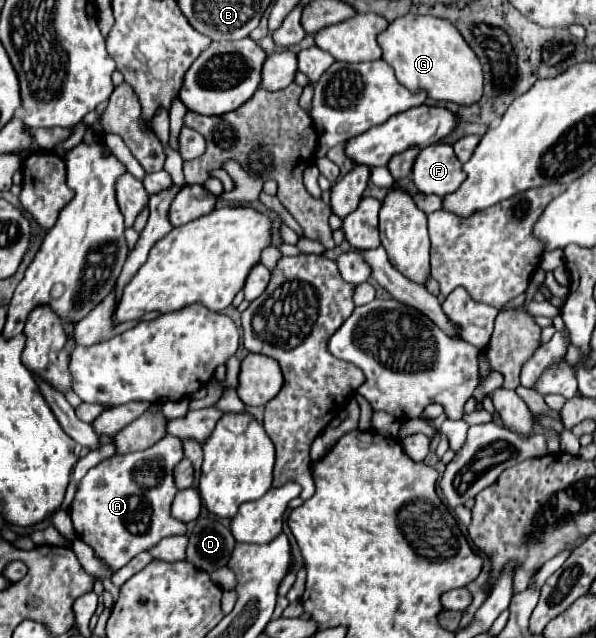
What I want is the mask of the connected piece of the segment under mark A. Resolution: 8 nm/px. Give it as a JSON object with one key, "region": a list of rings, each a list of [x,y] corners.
{"region":[[[166,435],[144,451],[104,459],[82,479],[70,505],[72,525],[76,535],[90,545],[112,571],[118,571],[134,555],[150,549],[160,539],[186,533],[186,525],[170,513],[172,499],[178,491],[172,471],[182,457],[180,439]]]}

